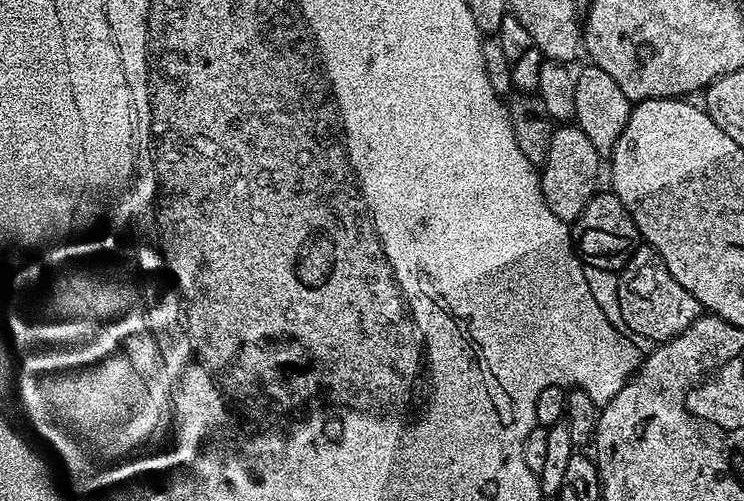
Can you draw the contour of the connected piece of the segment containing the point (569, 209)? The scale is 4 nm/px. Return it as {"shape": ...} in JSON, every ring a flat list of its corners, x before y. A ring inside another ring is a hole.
{"shape":[[564,122,553,127,548,154,540,172,540,189,546,198,546,206,550,206,550,211,554,213,554,218,565,222,575,222,582,214,590,198,598,191,596,179,600,176,600,164,602,164,602,158,598,150,594,150,594,142,590,142,590,138,586,138,586,134,581,128,576,127,575,123]]}

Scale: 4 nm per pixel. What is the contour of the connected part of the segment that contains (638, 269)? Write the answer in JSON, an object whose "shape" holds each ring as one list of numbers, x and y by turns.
{"shape":[[637,247,618,275,618,306,622,310,624,328,633,337,645,336,650,342,673,340,702,314,694,294,670,274,666,262,662,262,660,255,650,247]]}

